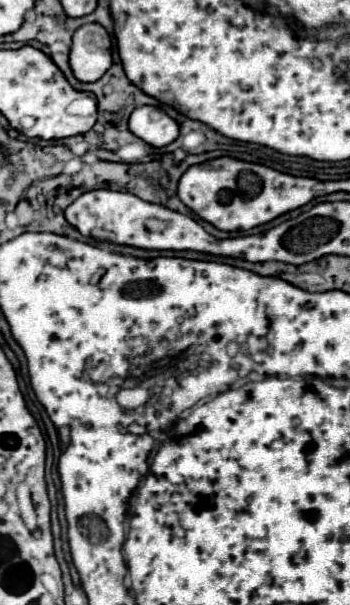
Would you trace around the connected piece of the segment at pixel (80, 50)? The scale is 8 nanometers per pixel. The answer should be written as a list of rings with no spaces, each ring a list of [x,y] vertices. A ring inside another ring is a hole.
[[[84,24],[72,36],[70,68],[76,80],[100,80],[112,64],[110,36],[100,24]]]

